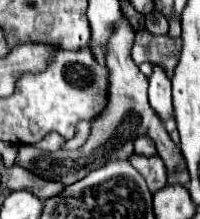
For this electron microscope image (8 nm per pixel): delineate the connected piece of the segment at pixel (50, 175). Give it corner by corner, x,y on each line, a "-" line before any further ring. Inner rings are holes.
126,18
118,22
118,28
114,30
110,42
108,42
108,56
106,64
110,68
110,88
108,88
108,108
102,118
92,120
92,132
90,138
84,146
78,150
56,150
56,152
46,152
30,144
22,144
18,150
16,164
22,164
26,170
38,174
40,178
46,180
58,180
62,184
74,184
80,178
84,178
88,172
104,166
110,160
116,158
128,158
132,154
132,142
136,136
144,134
150,136
156,142
158,154
164,160
168,170
180,170
184,166
184,158
176,144
170,140
168,132
164,130
158,114
150,108
148,104
148,78
140,72
140,68
132,62
130,50
134,44
134,30
128,24

